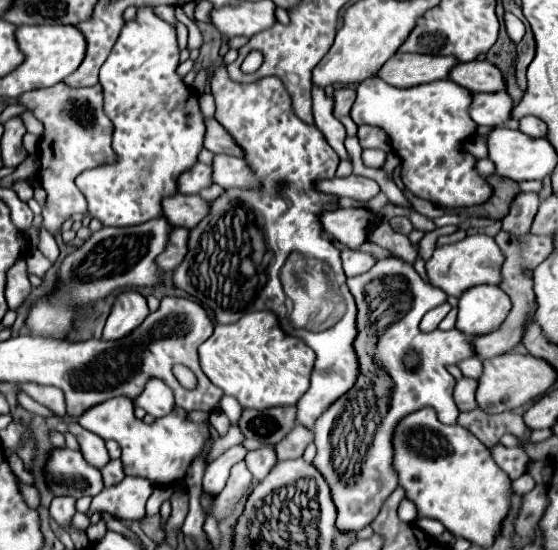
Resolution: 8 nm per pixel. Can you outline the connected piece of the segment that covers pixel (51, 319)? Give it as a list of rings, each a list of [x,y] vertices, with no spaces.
[[[164,217],[160,219],[150,219],[142,225],[132,225],[132,227],[102,227],[100,231],[92,233],[92,237],[74,253],[70,253],[62,267],[60,267],[60,285],[54,291],[54,295],[46,301],[38,301],[36,307],[32,307],[26,325],[32,329],[36,335],[48,335],[48,337],[66,337],[66,327],[70,327],[70,315],[74,315],[74,307],[80,307],[82,303],[90,303],[94,299],[102,299],[108,293],[116,289],[128,289],[128,287],[150,287],[154,285],[162,271],[154,267],[154,255],[162,251],[166,245],[166,235],[170,233],[170,223],[166,223]]]

